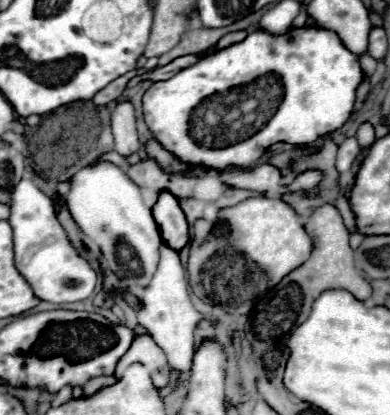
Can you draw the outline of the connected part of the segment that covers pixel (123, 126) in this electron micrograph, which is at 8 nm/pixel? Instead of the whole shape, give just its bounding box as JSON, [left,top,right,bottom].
[112,102,142,156]

